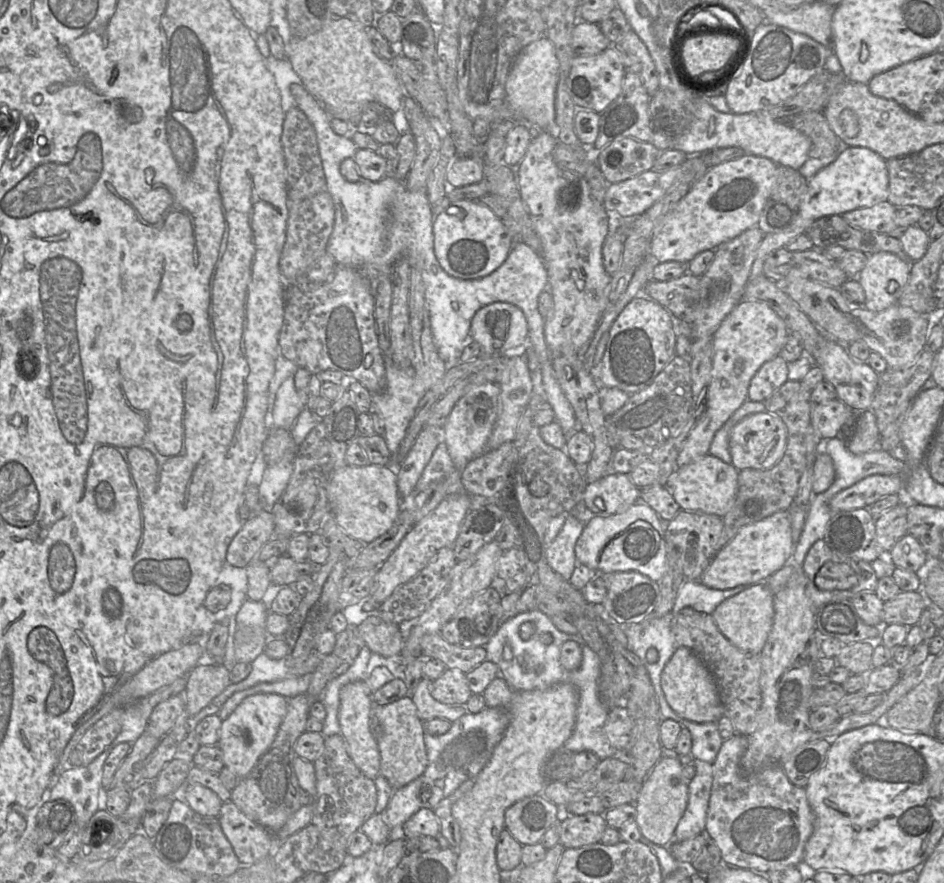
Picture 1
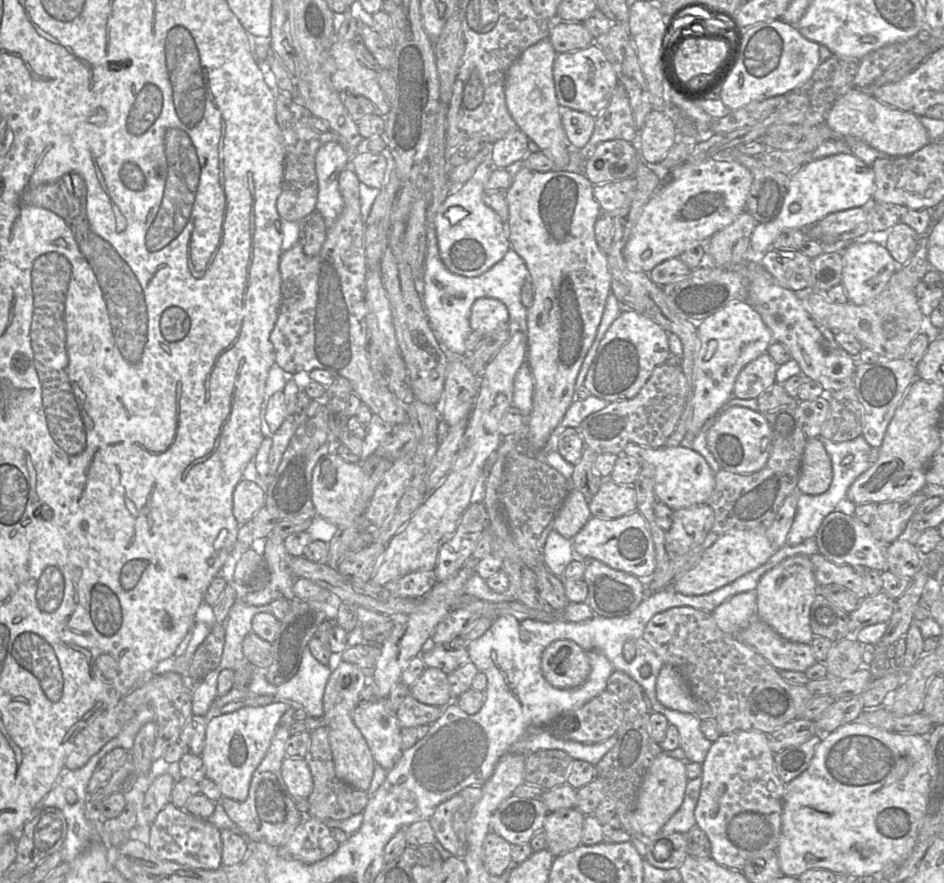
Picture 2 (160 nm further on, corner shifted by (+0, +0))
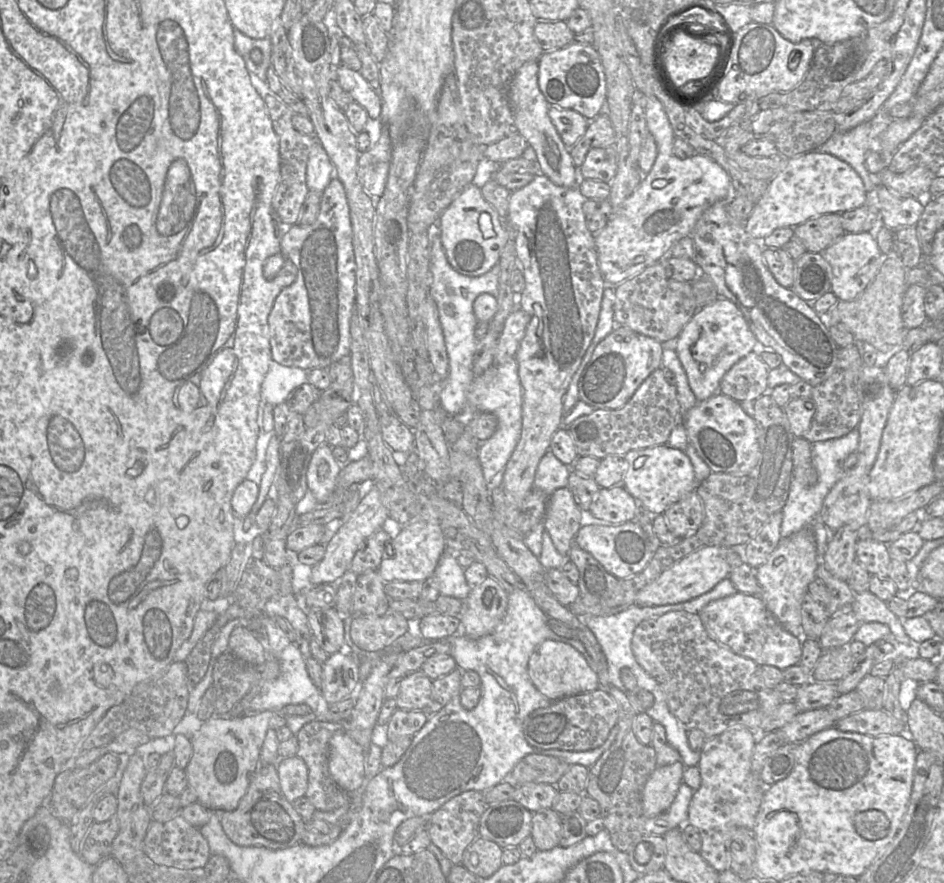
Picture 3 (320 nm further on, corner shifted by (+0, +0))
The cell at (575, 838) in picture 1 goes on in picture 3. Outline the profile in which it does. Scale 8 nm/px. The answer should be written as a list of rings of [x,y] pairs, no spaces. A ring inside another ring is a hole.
[[[553,809],[533,813],[531,837],[537,850],[546,851],[559,846],[561,815]]]

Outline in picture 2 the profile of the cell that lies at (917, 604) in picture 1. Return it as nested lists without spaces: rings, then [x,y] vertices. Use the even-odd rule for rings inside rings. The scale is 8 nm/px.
[[[884,592],[862,598],[859,607],[849,614],[851,632],[876,623],[887,623],[893,614],[894,605],[895,600]]]

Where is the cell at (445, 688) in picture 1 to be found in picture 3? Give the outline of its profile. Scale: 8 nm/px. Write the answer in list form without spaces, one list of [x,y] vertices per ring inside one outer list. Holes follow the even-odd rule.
[[[422,670],[410,672],[401,683],[397,695],[398,709],[425,711],[432,694],[433,680],[424,674]]]

